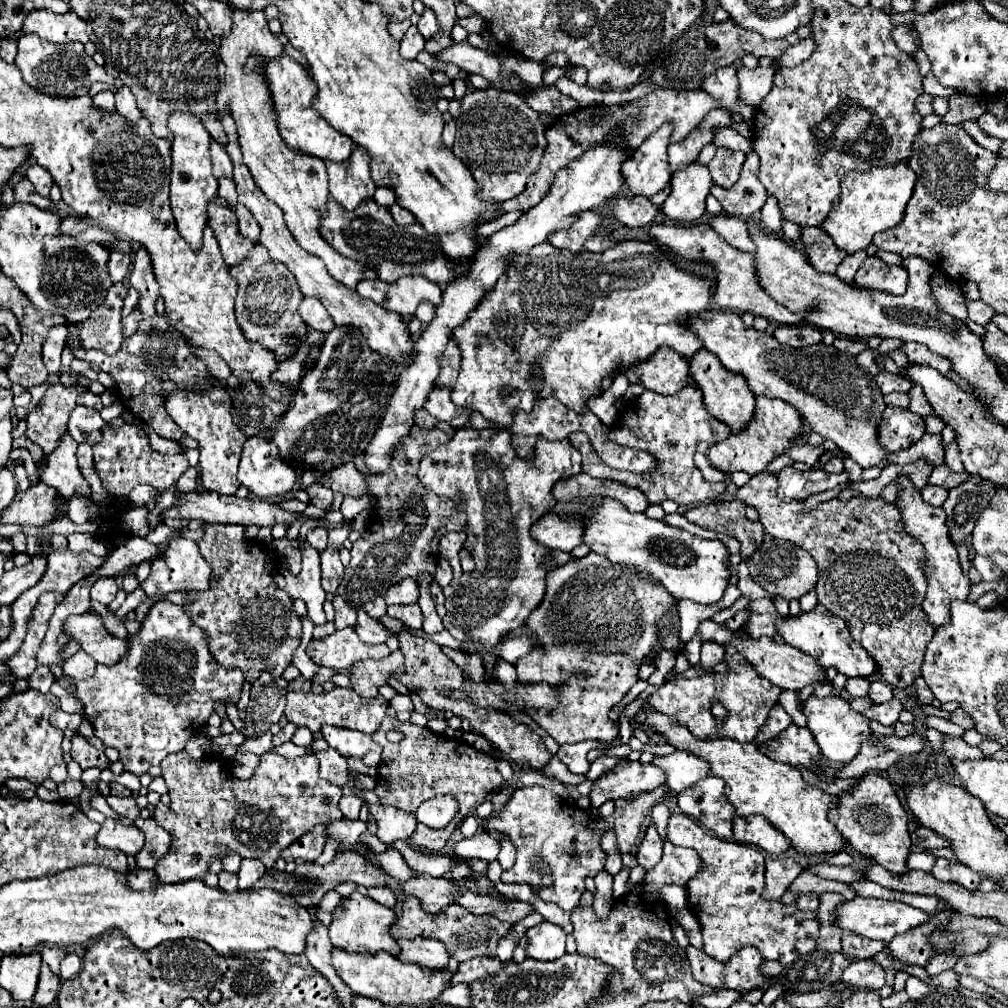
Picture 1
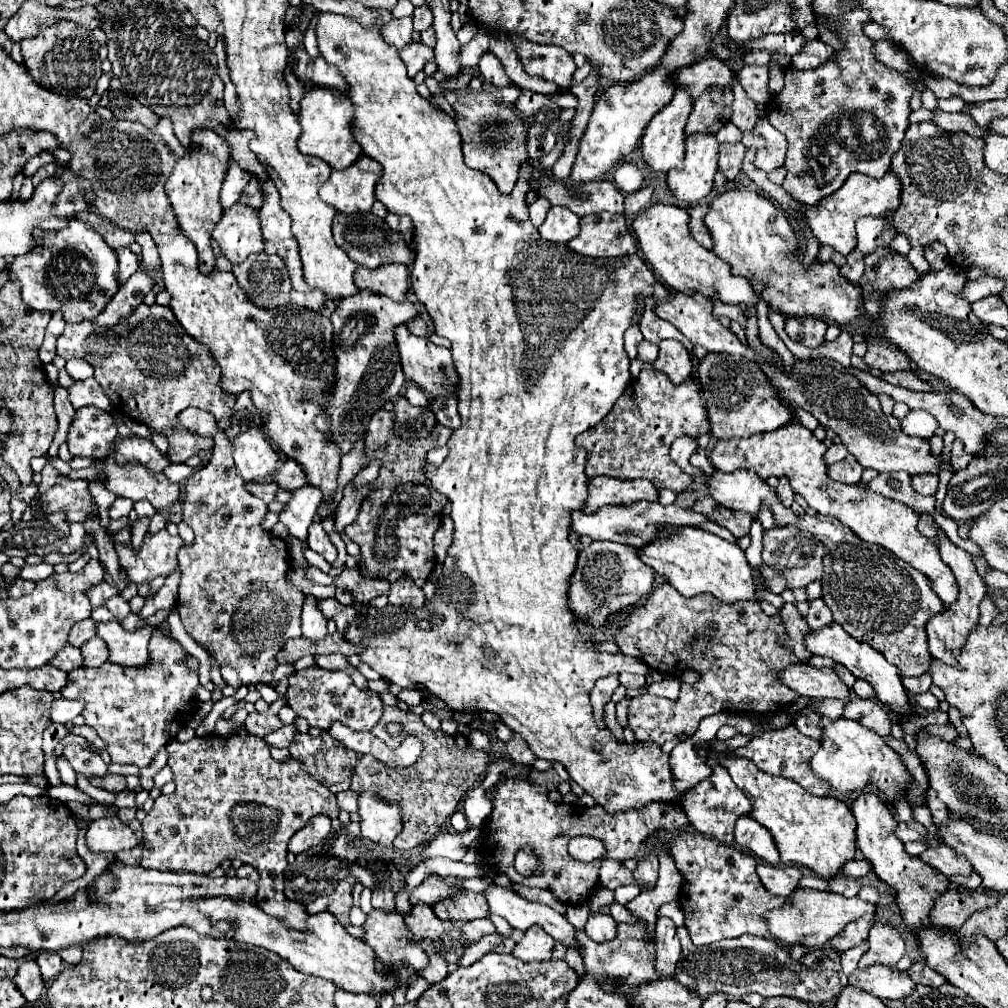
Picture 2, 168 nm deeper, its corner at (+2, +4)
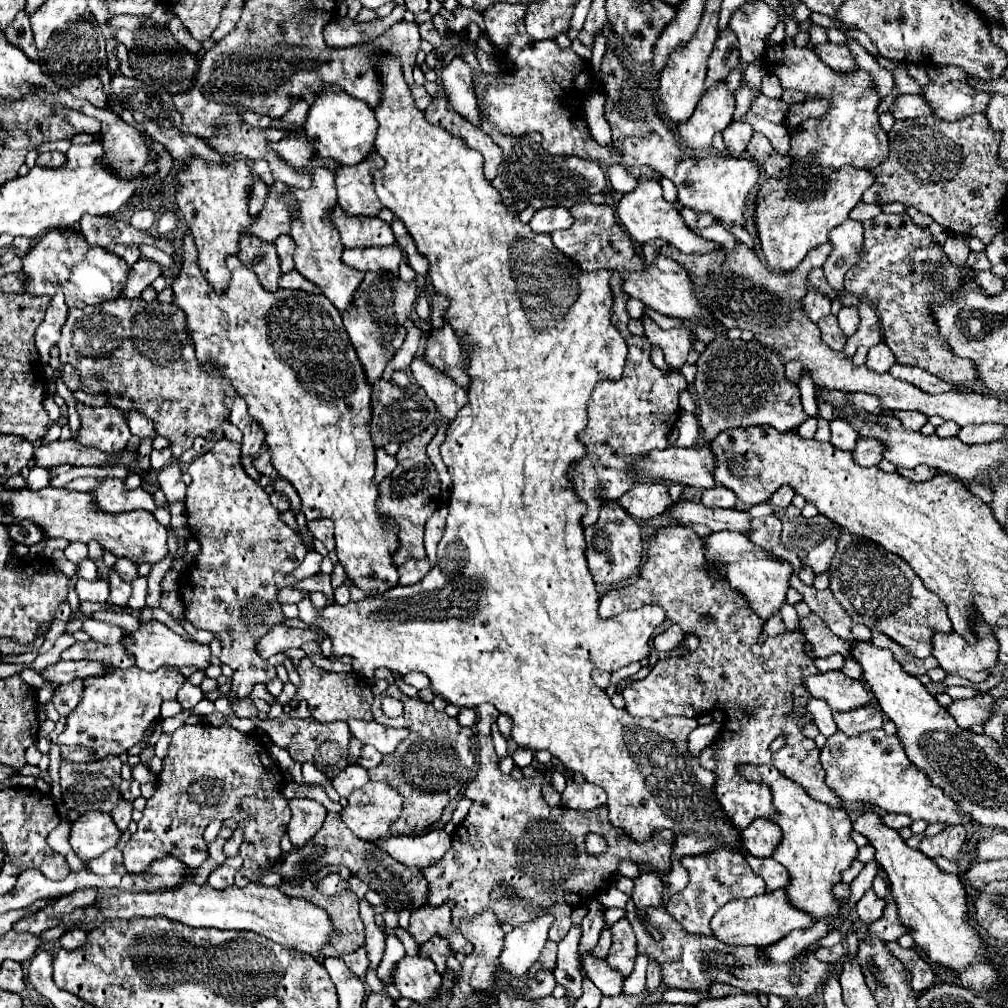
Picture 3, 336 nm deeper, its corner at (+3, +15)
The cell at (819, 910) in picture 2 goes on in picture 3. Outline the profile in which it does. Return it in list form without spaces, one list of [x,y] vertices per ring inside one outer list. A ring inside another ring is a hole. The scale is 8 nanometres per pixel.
[[[777,890],[749,900],[731,900],[731,904],[725,904],[721,910],[717,910],[709,926],[719,942],[731,946],[769,946],[785,938],[791,930],[809,928],[811,924],[813,920],[809,920],[805,912],[797,912],[795,908],[789,908],[789,904],[785,904],[785,890]]]

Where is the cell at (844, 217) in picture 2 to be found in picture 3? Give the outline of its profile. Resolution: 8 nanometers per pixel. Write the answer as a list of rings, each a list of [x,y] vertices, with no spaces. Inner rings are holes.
[[[791,162],[777,178],[767,178],[757,190],[753,214],[767,266],[781,274],[795,270],[811,248],[829,242],[829,230],[847,220],[851,208],[861,202],[865,188],[871,184],[871,170],[845,166],[831,172],[815,164],[807,166],[803,162]]]

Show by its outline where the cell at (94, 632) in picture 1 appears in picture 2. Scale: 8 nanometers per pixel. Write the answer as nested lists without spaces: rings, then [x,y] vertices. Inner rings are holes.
[[[106,621],[96,625],[98,637],[106,641],[110,661],[124,667],[142,667],[148,659],[148,641],[152,627],[126,631],[118,621]]]

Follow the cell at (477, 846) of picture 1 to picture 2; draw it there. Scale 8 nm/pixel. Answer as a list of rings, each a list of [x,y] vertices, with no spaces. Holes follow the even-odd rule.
[[[470,829],[466,833],[454,833],[454,835],[438,835],[436,839],[432,839],[426,847],[424,859],[428,857],[448,857],[452,861],[462,861],[462,857],[466,855],[468,847],[474,843],[476,839],[476,831]]]

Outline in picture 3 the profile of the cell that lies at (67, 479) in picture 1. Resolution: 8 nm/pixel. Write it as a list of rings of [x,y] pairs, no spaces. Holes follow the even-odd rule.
[[[119,558],[119,560],[117,560],[115,570],[119,572],[119,576],[121,576],[125,582],[133,582],[133,580],[139,576],[137,564],[133,564],[131,560],[125,560],[125,558]]]

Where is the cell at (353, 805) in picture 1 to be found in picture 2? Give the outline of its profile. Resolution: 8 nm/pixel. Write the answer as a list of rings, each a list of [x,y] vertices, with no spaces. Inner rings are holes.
[[[342,791],[342,793],[338,793],[336,795],[338,797],[338,807],[340,809],[344,809],[344,811],[348,811],[348,813],[356,813],[358,811],[358,793],[354,793],[354,791]]]

